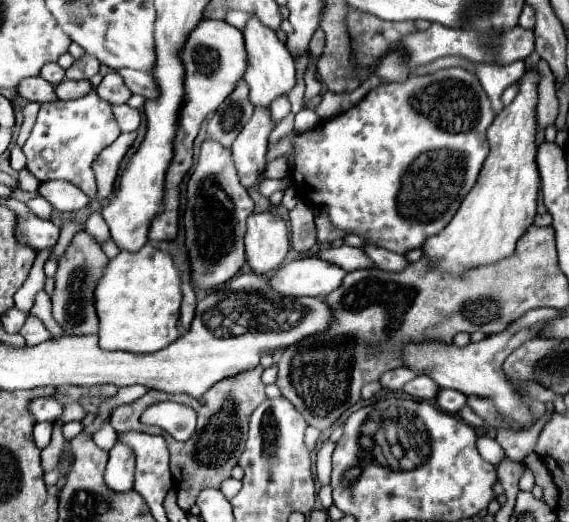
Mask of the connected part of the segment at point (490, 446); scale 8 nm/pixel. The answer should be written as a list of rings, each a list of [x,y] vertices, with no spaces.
[[[488,435],[478,436],[476,446],[482,458],[492,463],[495,467],[497,467],[505,457],[504,450],[498,445],[494,438]]]

